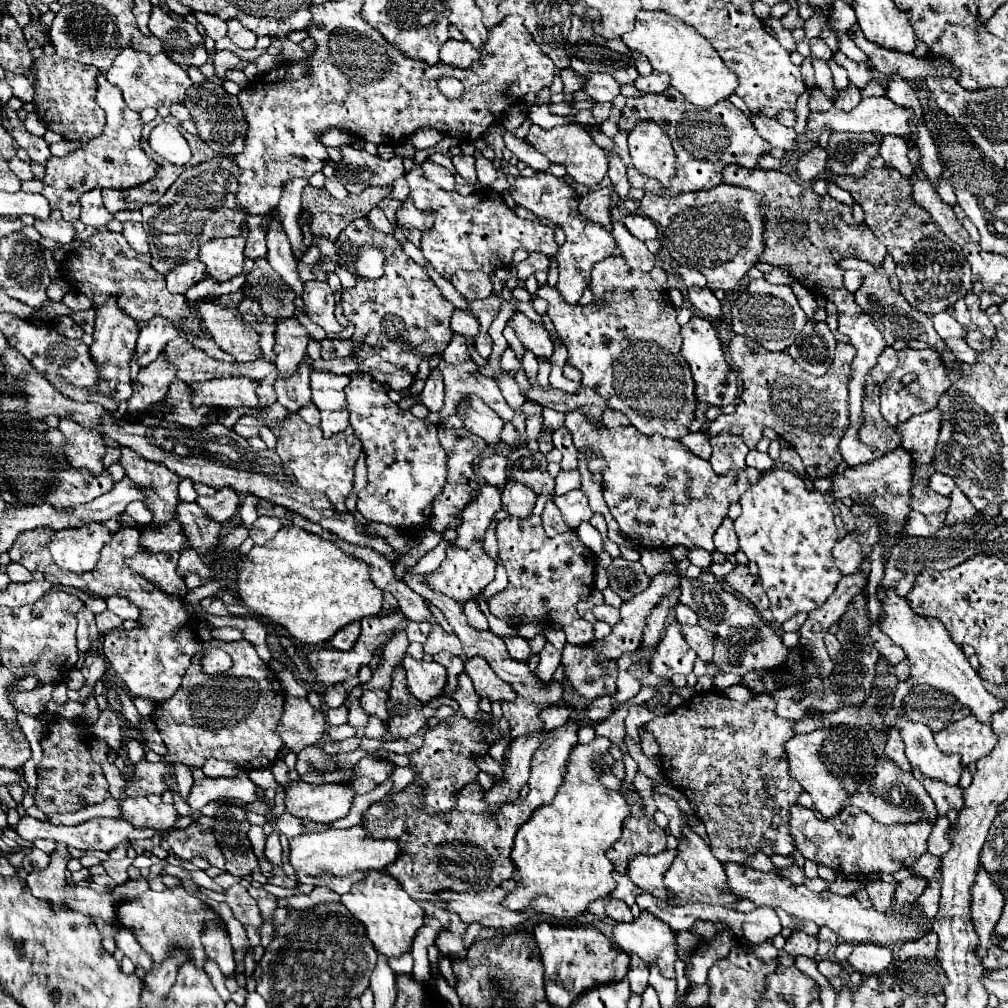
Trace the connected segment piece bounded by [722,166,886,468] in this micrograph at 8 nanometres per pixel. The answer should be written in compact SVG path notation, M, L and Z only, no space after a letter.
M726 166L722 172L724 182L732 186L742 186L758 196L762 196L762 216L766 218L766 250L762 252L764 264L778 266L786 270L792 278L802 282L812 294L834 302L838 308L838 332L846 334L856 348L856 358L852 362L852 378L850 378L850 428L846 430L840 450L844 462L850 468L860 464L868 464L874 458L880 458L878 450L866 446L858 440L858 428L862 424L862 384L870 368L876 366L878 356L886 348L886 342L880 330L870 322L870 316L854 302L854 296L844 288L844 274L838 264L846 258L864 260L872 266L882 266L886 258L886 248L866 224L856 224L852 216L852 206L846 206L834 200L830 194L816 194L806 184L798 184L792 176L778 170L746 170L742 166Z

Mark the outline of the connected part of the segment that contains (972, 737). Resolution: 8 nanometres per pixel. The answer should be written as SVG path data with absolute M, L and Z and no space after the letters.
M972 714L934 734L934 740L944 754L958 754L964 766L976 764L996 746L990 724L978 722Z

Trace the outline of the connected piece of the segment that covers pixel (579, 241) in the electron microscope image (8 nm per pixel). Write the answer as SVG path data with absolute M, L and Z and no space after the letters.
M536 172L530 178L518 176L516 182L510 186L510 196L514 198L516 204L520 204L522 208L534 212L540 218L550 218L554 220L554 224L560 224L562 230L566 232L566 242L560 246L556 260L558 260L558 270L560 270L560 278L556 288L560 290L562 298L570 304L578 304L584 288L590 284L590 272L592 266L604 258L608 258L612 254L612 250L616 248L616 242L612 238L610 232L606 232L600 224L592 224L586 222L580 214L578 214L578 194L562 180L556 178L552 174L544 174L544 172Z

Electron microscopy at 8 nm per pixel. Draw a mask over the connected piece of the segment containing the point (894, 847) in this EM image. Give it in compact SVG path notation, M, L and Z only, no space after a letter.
M794 804L790 808L790 836L794 838L796 850L816 864L828 866L844 876L858 874L894 874L902 868L910 868L924 852L926 840L932 832L928 822L918 824L878 824L865 812L852 804L846 804L834 818L818 818L812 810Z

